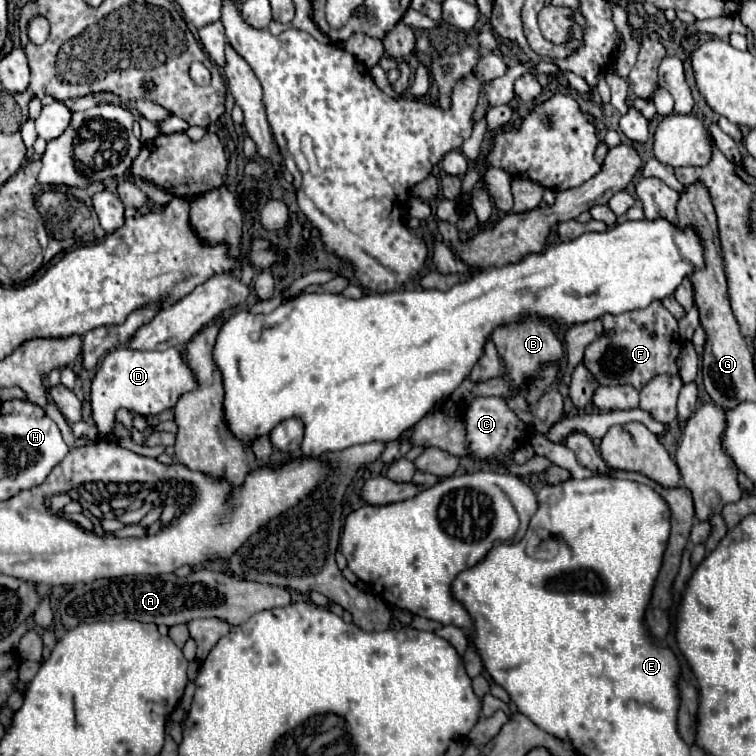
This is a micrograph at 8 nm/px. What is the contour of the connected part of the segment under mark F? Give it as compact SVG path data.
M661 300L653 302L651 306L643 308L643 310L631 310L619 316L603 316L603 334L599 336L599 340L591 342L585 348L585 366L587 370L593 374L593 378L601 384L601 386L621 386L621 384L631 384L637 390L641 390L651 378L659 376L659 374L677 374L677 356L681 350L679 344L679 326L677 320L673 318L673 314L663 306Z

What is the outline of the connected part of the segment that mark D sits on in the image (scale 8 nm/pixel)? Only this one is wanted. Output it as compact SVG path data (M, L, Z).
M121 346L107 352L91 384L93 420L103 434L109 434L115 422L115 412L119 408L127 408L143 416L155 416L167 408L173 408L185 392L191 392L195 388L197 378L185 362L183 348L171 346L159 352L159 350L133 350Z

